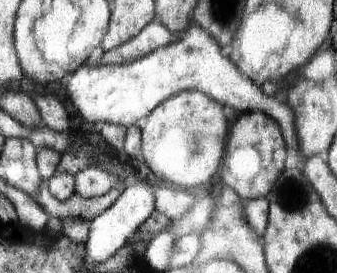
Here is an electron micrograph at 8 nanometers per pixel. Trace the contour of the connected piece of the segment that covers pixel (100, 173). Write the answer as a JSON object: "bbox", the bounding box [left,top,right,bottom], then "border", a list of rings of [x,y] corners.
{"bbox":[73,166,121,200],"border":[[[97,166],[87,167],[73,174],[73,177],[75,177],[75,194],[86,200],[105,196],[121,183],[120,177],[115,177]]]}

